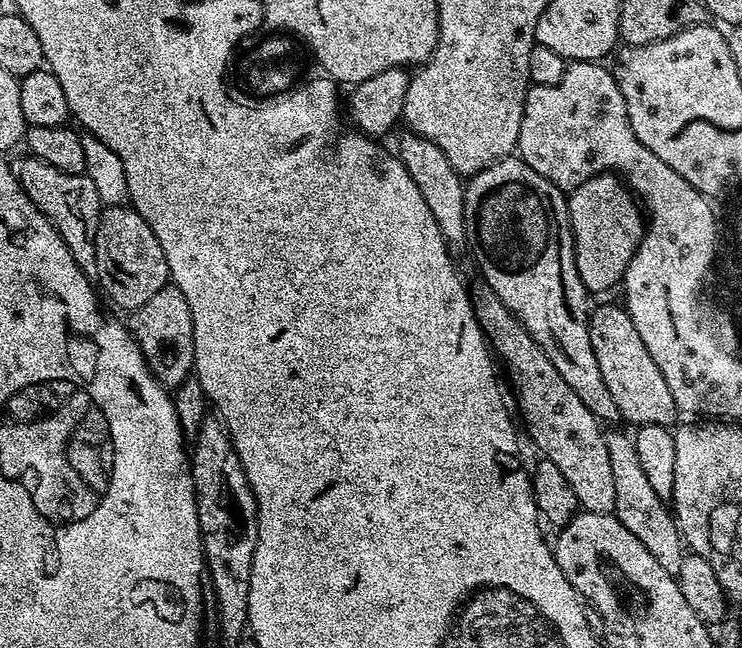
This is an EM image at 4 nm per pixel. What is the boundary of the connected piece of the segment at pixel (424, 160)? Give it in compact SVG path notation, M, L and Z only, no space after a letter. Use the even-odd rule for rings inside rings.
M405 131L400 140L398 155L406 166L410 178L414 178L414 186L422 190L422 198L426 198L426 206L430 206L430 214L434 214L434 222L438 222L438 230L442 230L442 238L449 249L464 248L468 243L466 222L464 221L464 186L465 181L450 166L450 158L442 154L442 150L434 142Z

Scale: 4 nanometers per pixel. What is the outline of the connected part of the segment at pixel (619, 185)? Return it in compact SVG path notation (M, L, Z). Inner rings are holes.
M615 174L590 177L586 182L571 189L566 199L578 278L589 293L608 292L615 284L617 287L623 281L630 258L634 258L640 239L644 237L646 224L642 219L641 209L633 193Z

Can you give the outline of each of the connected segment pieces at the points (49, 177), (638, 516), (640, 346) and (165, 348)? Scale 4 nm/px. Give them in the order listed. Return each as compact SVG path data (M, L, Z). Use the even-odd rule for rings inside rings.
M31 154L25 155L25 160L21 162L20 168L18 164L18 179L20 181L20 189L30 198L30 202L34 202L34 206L40 211L46 219L52 223L54 230L58 230L58 234L62 238L62 242L66 242L66 250L70 250L70 254L74 254L74 262L80 269L89 276L96 276L96 235L98 234L98 222L100 221L100 213L102 211L102 201L95 189L94 182L84 172L78 174L66 174L62 170L58 170L58 166L50 166L46 162L42 162L36 156Z
M608 432L604 437L606 450L610 456L610 471L614 474L614 514L654 554L655 560L662 566L662 570L675 574L680 569L682 558L686 555L686 545L680 535L680 528L676 525L676 517L654 494L642 465L638 463L636 441L624 432Z
M618 304L593 307L588 317L588 333L594 358L598 358L598 370L602 370L602 382L606 382L606 390L610 390L610 398L614 398L621 417L628 419L632 426L671 425L671 420L678 416L674 398L670 398L670 390L658 366L654 366L654 358L650 358L650 350L646 350L642 338L638 338L628 309Z
M174 286L158 290L150 302L142 302L142 306L134 309L131 316L131 334L136 345L144 352L144 361L156 381L172 390L183 380L189 379L194 368L194 322L182 290Z

